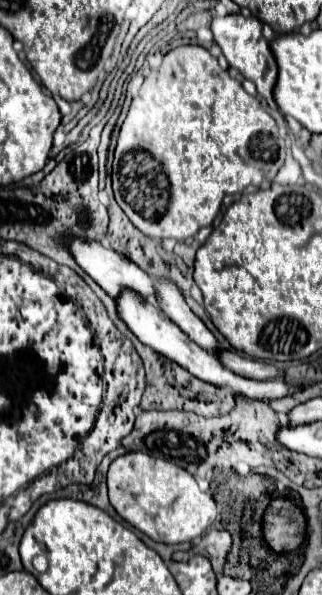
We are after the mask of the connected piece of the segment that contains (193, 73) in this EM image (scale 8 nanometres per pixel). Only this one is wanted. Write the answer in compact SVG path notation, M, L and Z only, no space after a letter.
M179 46L179 48L175 48L175 50L171 50L171 52L167 52L163 56L161 66L157 70L153 70L145 78L139 94L131 100L131 106L129 106L125 122L121 124L119 138L117 138L117 148L115 148L113 174L111 174L111 178L113 178L113 192L115 192L115 200L119 202L119 206L127 214L127 218L143 234L147 234L151 238L187 240L187 238L193 238L199 228L209 226L215 220L215 216L217 216L217 212L221 208L221 202L223 202L223 198L227 194L243 192L249 184L261 186L263 182L271 182L275 178L275 174L279 172L279 168L283 166L283 160L285 160L285 142L283 142L283 138L277 132L275 120L261 108L259 100L255 96L247 94L243 90L243 86L235 78L231 78L231 74L219 66L217 58L213 58L203 46Z

